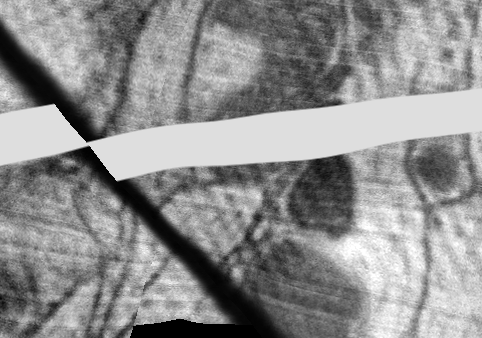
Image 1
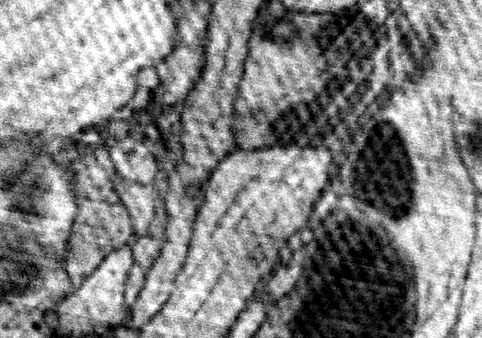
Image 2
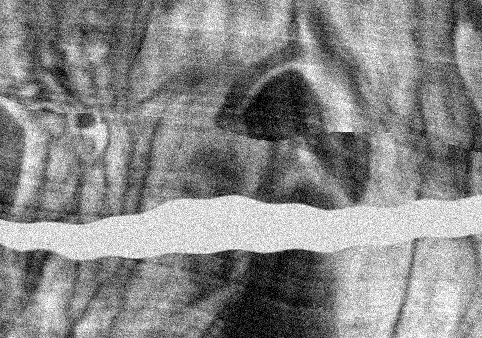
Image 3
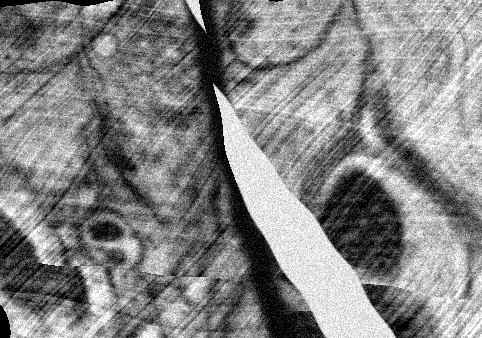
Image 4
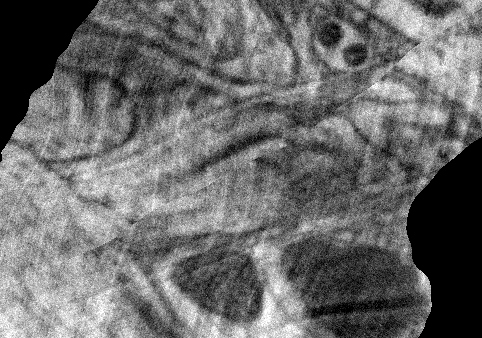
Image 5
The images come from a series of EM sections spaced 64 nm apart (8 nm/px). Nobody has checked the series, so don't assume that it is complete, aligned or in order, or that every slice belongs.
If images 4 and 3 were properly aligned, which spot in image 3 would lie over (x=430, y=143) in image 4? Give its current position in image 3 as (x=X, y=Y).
(x=365, y=51)

